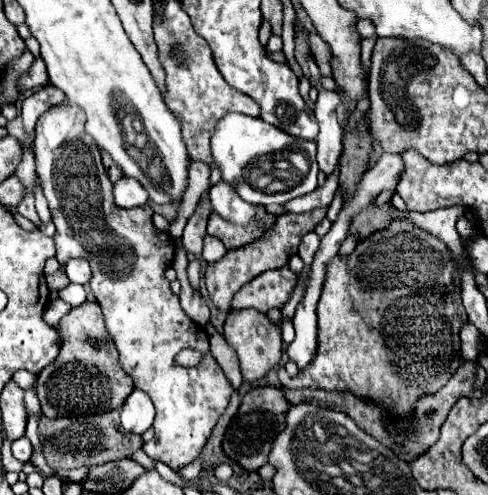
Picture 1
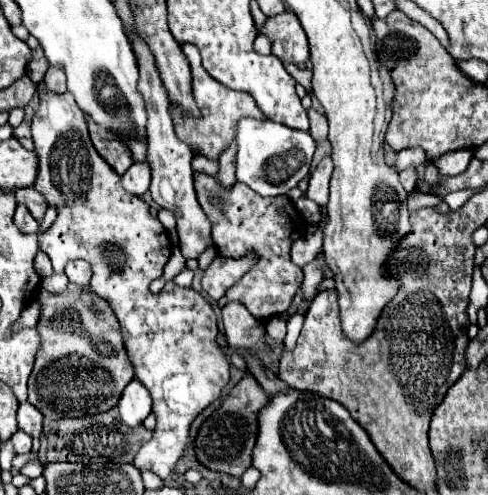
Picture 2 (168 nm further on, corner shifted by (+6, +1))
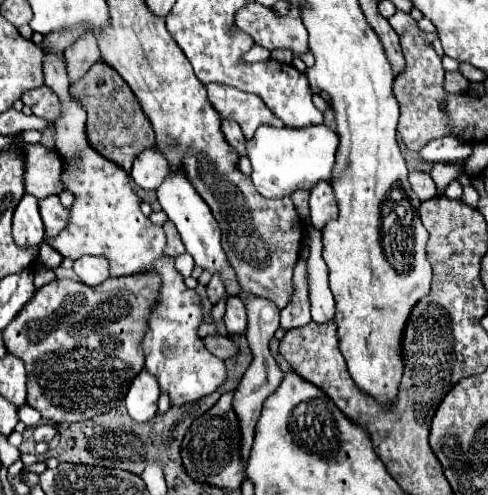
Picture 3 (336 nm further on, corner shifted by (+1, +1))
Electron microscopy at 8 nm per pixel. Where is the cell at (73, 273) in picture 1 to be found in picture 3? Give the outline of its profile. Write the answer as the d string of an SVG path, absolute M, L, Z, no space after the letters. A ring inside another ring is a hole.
M80 257L74 261L74 273L84 285L96 287L104 283L110 273L108 273L108 263L102 257Z

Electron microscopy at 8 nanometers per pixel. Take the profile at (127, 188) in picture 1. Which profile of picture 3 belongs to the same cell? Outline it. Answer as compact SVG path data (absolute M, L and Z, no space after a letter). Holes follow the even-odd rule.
M154 149L142 151L142 155L138 155L130 171L134 183L146 191L158 189L160 183L166 179L166 175L168 175L168 161Z

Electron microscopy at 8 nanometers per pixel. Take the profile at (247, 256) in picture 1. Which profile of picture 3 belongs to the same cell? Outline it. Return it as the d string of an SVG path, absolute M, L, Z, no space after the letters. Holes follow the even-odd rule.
M218 273L212 275L206 291L208 291L208 297L210 297L212 303L218 303L226 295L226 285L224 285L224 281L222 281L222 277Z

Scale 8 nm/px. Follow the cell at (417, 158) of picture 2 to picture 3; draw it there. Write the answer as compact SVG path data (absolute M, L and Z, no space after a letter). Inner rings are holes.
M434 139L428 145L422 147L420 157L428 163L436 163L436 161L458 161L458 159L466 159L470 155L472 147L466 147L466 143L458 143L458 139Z

